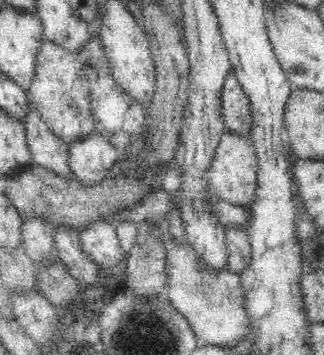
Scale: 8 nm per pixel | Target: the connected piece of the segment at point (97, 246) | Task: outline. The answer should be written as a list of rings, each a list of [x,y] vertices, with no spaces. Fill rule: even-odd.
[[[94,221],[80,236],[82,250],[97,264],[113,274],[120,275],[126,252],[120,246],[115,223]]]

